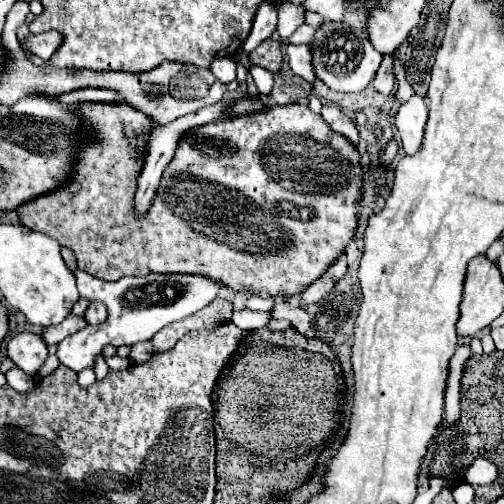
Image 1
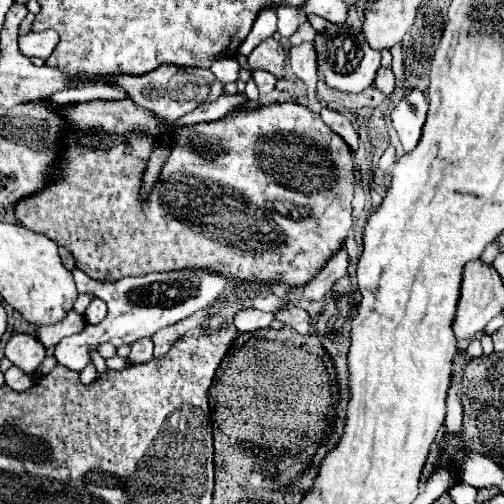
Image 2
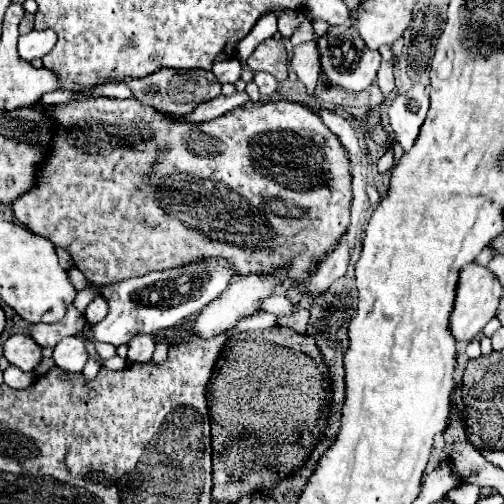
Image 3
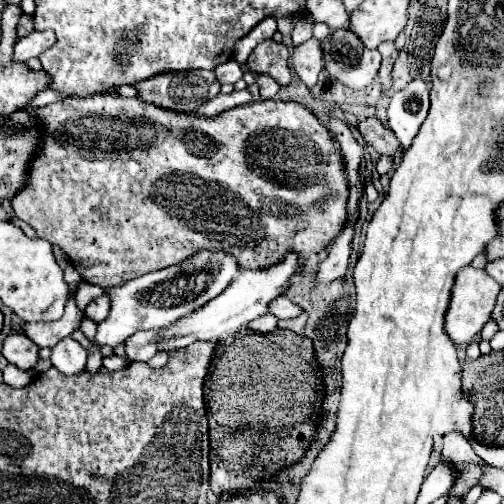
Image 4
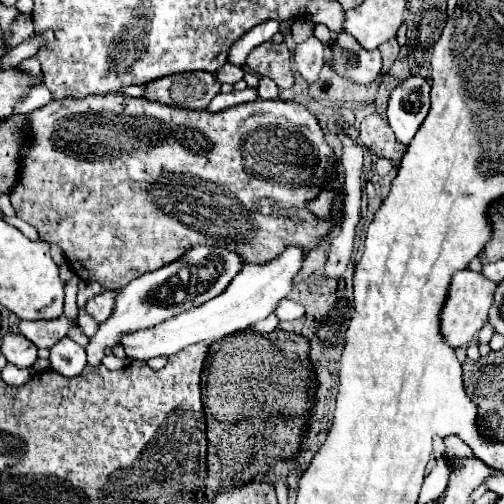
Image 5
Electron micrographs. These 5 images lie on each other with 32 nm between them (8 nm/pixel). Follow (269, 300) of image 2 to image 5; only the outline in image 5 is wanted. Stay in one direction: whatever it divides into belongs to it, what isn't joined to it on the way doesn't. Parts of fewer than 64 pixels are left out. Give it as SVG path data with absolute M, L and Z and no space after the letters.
M284 298L280 302L280 306L276 308L274 312L280 320L296 320L296 318L302 318L304 316L304 308L298 304L298 302L292 302L288 298Z

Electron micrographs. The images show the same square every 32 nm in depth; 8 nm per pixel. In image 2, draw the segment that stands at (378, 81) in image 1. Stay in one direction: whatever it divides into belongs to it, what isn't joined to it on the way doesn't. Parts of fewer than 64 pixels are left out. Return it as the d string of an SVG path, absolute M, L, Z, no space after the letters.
M384 50L384 52L380 52L380 54L382 54L382 66L380 66L378 76L376 76L376 80L374 80L374 86L376 86L382 94L390 96L392 90L394 90L394 74L392 74L392 68L390 68L390 64L392 64L392 54L390 54L390 50Z

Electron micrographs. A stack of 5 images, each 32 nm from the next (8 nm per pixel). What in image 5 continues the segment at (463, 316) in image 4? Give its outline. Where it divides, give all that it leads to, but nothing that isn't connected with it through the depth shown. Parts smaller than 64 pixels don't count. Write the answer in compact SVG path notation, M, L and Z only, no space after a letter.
M460 270L456 272L456 276L452 276L452 284L448 288L448 300L444 300L444 312L440 312L440 332L448 346L456 350L474 340L474 336L486 324L486 314L488 314L488 308L492 306L494 290L496 290L496 284L490 280L484 280L480 272Z

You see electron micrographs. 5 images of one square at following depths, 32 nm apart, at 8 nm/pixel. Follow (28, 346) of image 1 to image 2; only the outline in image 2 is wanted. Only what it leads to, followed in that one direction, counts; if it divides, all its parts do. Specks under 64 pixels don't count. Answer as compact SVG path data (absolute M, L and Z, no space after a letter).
M14 334L6 342L4 354L22 372L32 374L44 360L44 346L30 334Z

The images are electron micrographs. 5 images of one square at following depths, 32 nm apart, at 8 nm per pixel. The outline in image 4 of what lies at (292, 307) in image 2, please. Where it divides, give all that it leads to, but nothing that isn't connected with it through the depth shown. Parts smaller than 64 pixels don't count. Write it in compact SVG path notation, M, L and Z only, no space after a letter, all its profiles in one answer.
M304 312L297 318L278 320L277 327L282 329L288 329L291 330L292 332L295 332L298 335L302 335L307 319L308 319L308 314Z

